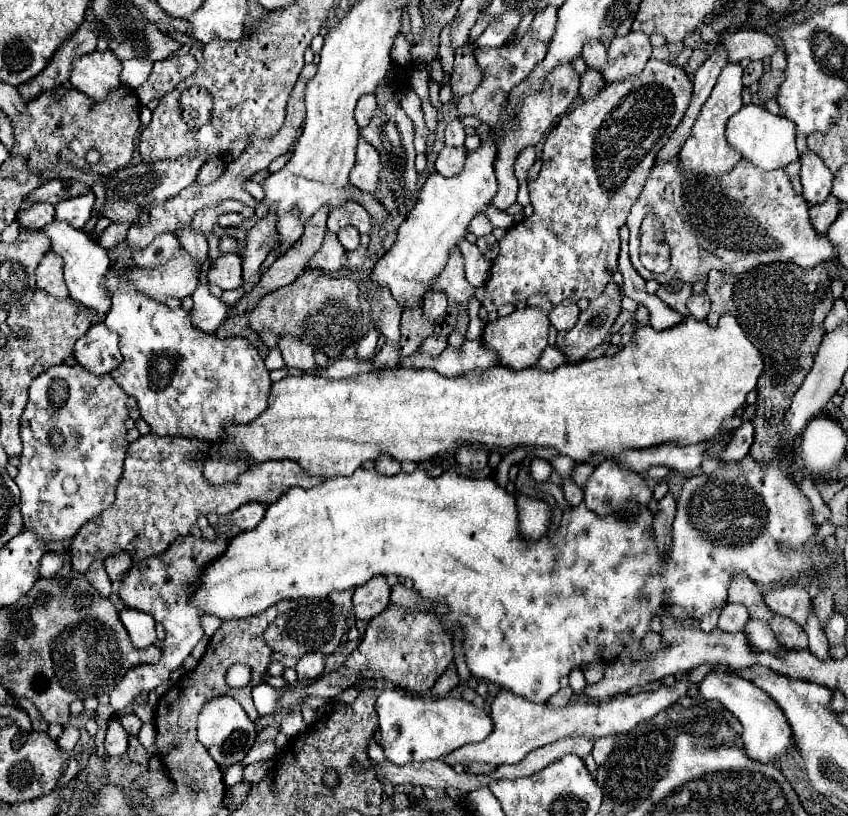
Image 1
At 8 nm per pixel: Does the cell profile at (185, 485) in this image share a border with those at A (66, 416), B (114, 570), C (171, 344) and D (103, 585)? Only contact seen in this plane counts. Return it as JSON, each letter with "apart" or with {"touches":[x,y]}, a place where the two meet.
{"A":{"touches":[116,485]},"B":{"touches":[117,553]},"C":{"touches":[181,436]},"D":{"touches":[90,564]}}

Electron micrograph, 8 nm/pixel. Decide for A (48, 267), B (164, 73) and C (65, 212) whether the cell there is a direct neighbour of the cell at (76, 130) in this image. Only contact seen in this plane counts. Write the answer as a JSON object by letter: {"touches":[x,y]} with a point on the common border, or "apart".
{"A":"apart","B":{"touches":[138,98]},"C":"apart"}

